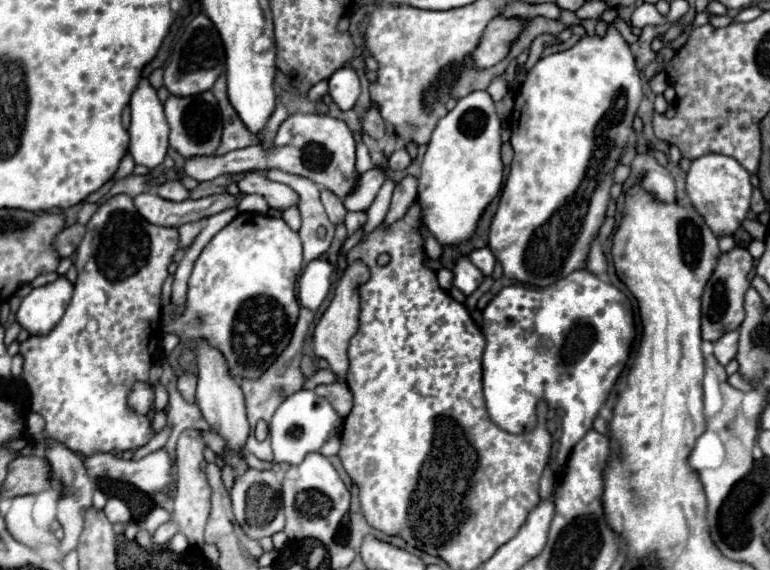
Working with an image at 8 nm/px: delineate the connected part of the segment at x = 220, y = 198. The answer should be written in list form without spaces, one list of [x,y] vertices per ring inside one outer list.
[[[143,192],[135,196],[135,208],[145,220],[157,226],[171,226],[171,228],[179,228],[181,224],[209,218],[233,206],[237,206],[237,196],[231,196],[231,194],[205,196],[199,200],[189,198],[183,202],[163,200],[153,192]]]

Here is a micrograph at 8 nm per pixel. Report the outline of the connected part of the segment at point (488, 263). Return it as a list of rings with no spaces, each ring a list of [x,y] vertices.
[[[489,248],[473,250],[473,252],[469,254],[469,260],[471,260],[479,270],[483,270],[483,274],[485,274],[485,276],[491,276],[493,266],[495,266],[495,256],[491,254],[491,250],[489,250]]]

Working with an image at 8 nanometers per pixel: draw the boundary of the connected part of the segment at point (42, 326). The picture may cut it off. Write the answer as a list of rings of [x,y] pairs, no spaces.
[[[59,276],[51,284],[33,288],[17,310],[17,322],[29,334],[47,334],[65,314],[71,294],[73,284],[65,276]]]

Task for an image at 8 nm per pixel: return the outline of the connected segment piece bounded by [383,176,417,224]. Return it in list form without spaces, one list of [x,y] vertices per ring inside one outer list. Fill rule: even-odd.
[[[405,176],[395,186],[391,208],[389,208],[389,214],[387,214],[387,218],[385,218],[383,224],[391,224],[391,222],[403,218],[405,212],[407,212],[407,208],[415,202],[415,198],[417,198],[417,178],[415,176]]]

